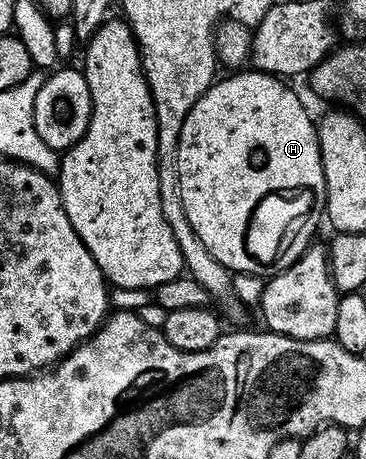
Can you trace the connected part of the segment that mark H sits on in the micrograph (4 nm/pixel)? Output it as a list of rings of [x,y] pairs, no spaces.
[[[241,69],[235,73],[225,74],[226,77],[217,78],[212,86],[198,97],[194,109],[186,117],[186,125],[182,125],[182,137],[178,141],[178,181],[180,182],[180,196],[182,197],[182,209],[186,209],[186,221],[190,221],[191,227],[196,230],[198,237],[202,237],[202,245],[210,251],[212,257],[216,258],[222,266],[228,268],[232,273],[241,271],[244,275],[264,275],[271,277],[279,271],[285,271],[295,259],[310,245],[309,240],[296,239],[293,243],[287,243],[284,238],[288,230],[295,225],[299,219],[304,219],[316,207],[316,202],[321,202],[322,197],[327,196],[326,177],[322,165],[322,153],[320,152],[320,133],[317,124],[312,123],[304,103],[287,87],[283,78],[267,75],[265,71],[255,69]]]

